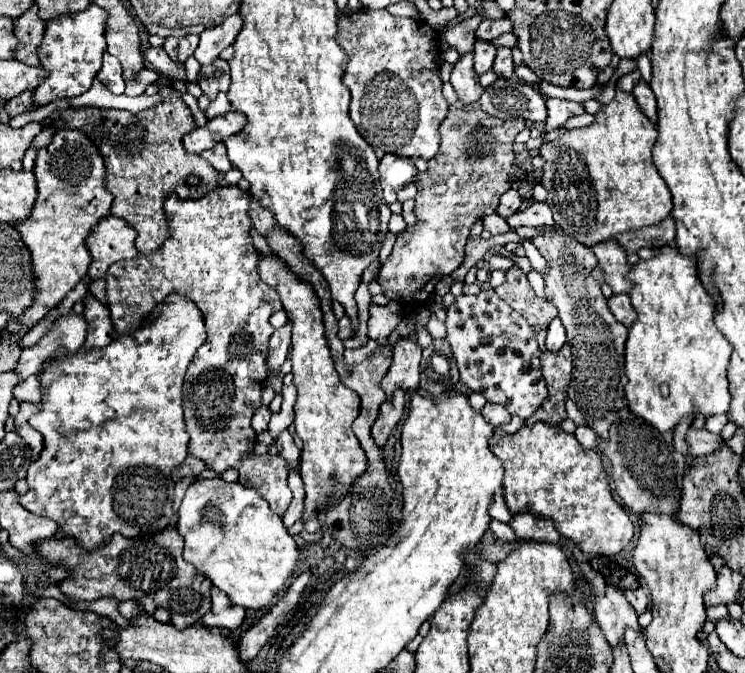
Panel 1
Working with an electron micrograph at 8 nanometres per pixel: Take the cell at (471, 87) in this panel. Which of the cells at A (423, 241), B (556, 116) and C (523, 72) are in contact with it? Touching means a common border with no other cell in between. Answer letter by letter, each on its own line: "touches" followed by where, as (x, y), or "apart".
A: touches (467, 103)
B: apart
C: apart

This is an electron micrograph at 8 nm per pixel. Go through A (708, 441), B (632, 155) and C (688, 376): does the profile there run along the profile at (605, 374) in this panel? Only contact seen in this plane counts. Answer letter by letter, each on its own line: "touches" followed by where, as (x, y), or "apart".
A: apart
B: touches (577, 241)
C: touches (624, 368)

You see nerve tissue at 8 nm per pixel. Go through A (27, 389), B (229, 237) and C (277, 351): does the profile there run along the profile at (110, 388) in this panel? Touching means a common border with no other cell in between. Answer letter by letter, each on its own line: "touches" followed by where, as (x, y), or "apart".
A: touches (41, 388)
B: touches (192, 357)
C: apart

